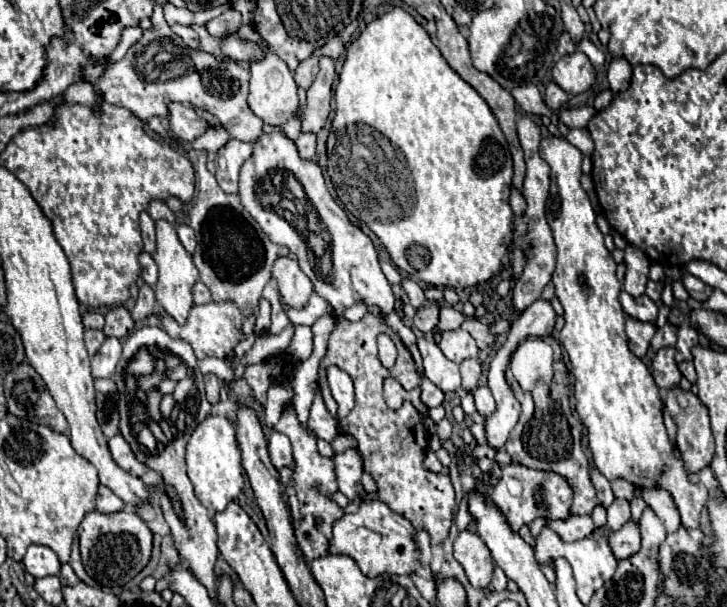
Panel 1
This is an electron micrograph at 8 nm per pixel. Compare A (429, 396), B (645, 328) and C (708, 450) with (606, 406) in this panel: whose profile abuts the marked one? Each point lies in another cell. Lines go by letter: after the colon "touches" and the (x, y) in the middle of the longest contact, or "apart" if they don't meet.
A: apart
B: touches (627, 341)
C: touches (684, 464)

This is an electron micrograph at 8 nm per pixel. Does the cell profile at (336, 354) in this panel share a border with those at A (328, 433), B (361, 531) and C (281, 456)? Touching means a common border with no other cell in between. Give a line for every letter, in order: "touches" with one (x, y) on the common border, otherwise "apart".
A: touches (324, 403)
B: touches (406, 519)
C: apart

